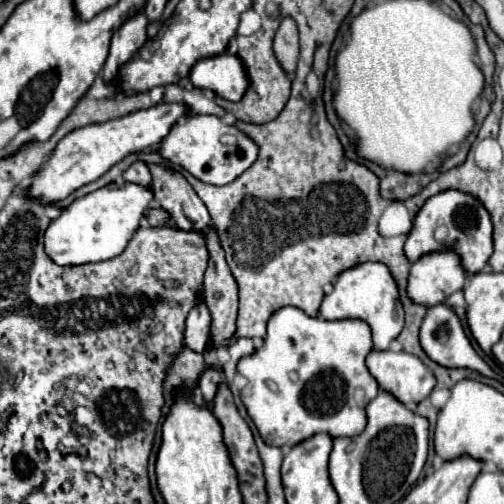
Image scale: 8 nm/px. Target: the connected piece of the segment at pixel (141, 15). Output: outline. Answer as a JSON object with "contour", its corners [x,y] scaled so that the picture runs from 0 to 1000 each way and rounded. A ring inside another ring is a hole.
{"contour":[[[274,22],[222,69],[218,105],[202,137],[202,157],[210,165],[230,161],[238,129],[250,125],[266,109],[266,101],[290,85],[290,54],[294,54],[290,26]]]}

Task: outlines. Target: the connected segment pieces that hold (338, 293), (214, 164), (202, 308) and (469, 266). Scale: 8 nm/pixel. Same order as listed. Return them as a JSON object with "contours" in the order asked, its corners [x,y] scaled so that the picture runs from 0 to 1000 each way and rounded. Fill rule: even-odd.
{"contours":[[[[738,518],[714,522],[671,550],[659,581],[651,581],[635,605],[635,625],[643,633],[714,633],[730,641],[746,696],[766,696],[774,677],[786,673],[802,649],[802,613],[790,597],[786,562],[762,522]]],[[[373,228],[353,236],[333,268],[317,280],[310,300],[341,327],[369,335],[389,355],[417,367],[448,367],[460,363],[476,343],[484,343],[508,319],[508,284],[500,284],[480,260],[468,252],[440,244],[425,228]]],[[[397,585],[397,597],[377,613],[373,633],[369,633],[369,673],[365,677],[381,696],[393,696],[393,700],[405,696],[417,645],[421,645],[421,629],[417,629],[405,589]]],[[[877,379],[837,407],[802,482],[802,506],[813,522],[821,522],[837,506],[877,494],[901,494],[929,550],[952,542],[956,530],[968,522],[976,506],[976,438],[968,435],[968,419],[960,419],[948,395],[937,395],[917,379]]]]}

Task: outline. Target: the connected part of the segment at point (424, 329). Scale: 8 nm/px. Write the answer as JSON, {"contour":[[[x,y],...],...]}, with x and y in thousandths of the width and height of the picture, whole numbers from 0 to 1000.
{"contour":[[[865,605],[865,609],[853,609],[845,629],[841,629],[841,641],[833,649],[833,685],[837,692],[845,696],[845,704],[877,724],[877,728],[889,728],[889,732],[937,732],[960,748],[980,748],[980,736],[960,720],[960,712],[940,696],[933,673],[925,669],[917,645],[913,645],[913,633],[905,629],[905,621],[885,609],[885,605]]]}

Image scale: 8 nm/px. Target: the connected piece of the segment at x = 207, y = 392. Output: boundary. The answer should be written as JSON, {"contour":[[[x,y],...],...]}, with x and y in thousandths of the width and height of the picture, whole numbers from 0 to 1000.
{"contour":[[[409,728],[405,740],[397,744],[397,780],[401,780],[401,792],[405,800],[413,800],[413,808],[421,808],[421,784],[429,784],[429,768],[440,760],[440,744],[444,736],[433,736],[433,732],[421,732],[421,728]]]}

